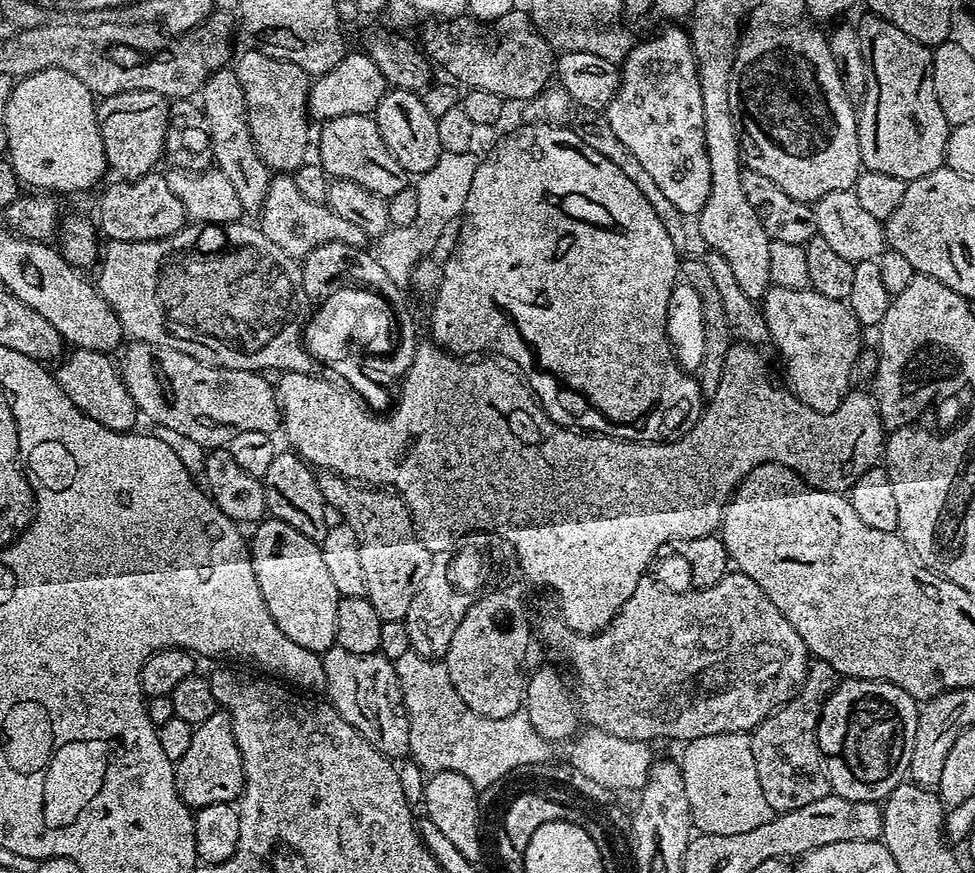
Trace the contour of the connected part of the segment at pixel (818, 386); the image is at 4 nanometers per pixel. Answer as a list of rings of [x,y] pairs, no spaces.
[[[773,286],[769,288],[768,295],[762,301],[762,311],[764,313],[764,321],[768,323],[767,335],[772,336],[774,343],[780,347],[782,355],[788,359],[788,380],[791,391],[798,397],[799,403],[805,408],[813,408],[816,412],[832,412],[841,402],[841,399],[848,395],[850,385],[848,383],[852,380],[852,367],[856,364],[856,355],[860,352],[860,332],[862,332],[861,325],[856,323],[856,316],[852,313],[851,308],[843,300],[835,300],[834,298],[826,298],[822,294],[813,292],[808,288],[781,288]]]

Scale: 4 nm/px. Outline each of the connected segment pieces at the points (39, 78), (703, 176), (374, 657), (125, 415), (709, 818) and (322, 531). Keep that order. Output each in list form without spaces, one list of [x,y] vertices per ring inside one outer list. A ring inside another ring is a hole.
[[[47,68],[41,72],[36,72],[33,76],[23,77],[23,79],[13,87],[12,97],[6,110],[6,130],[8,131],[8,151],[6,156],[16,172],[17,177],[19,177],[25,185],[33,184],[33,186],[36,187],[33,189],[47,190],[52,194],[61,194],[60,192],[84,192],[87,188],[94,187],[95,184],[103,178],[104,172],[106,173],[104,147],[102,146],[102,138],[100,137],[100,124],[96,120],[97,107],[98,104],[94,99],[93,93],[89,92],[86,86],[82,86],[82,82],[78,82],[78,78],[74,78],[74,74],[66,74],[66,70]]]
[[[665,27],[656,32],[657,36],[626,52],[624,68],[622,64],[618,72],[616,95],[606,109],[606,123],[622,146],[646,166],[662,194],[678,206],[685,218],[696,218],[710,198],[712,175],[692,38],[678,27]]]
[[[333,646],[323,653],[324,682],[327,699],[338,715],[346,718],[362,738],[370,742],[383,756],[409,755],[410,728],[407,706],[404,704],[400,679],[393,661],[375,652],[370,654],[350,654],[350,650],[342,650]]]
[[[73,347],[71,351],[54,368],[56,381],[66,398],[70,398],[86,418],[94,418],[94,422],[98,422],[98,426],[106,426],[106,430],[133,431],[137,427],[138,409],[134,398],[130,398],[130,390],[126,390],[126,382],[120,377],[117,361],[107,352],[89,348]]]
[[[731,732],[706,735],[685,745],[680,765],[693,827],[697,831],[705,835],[742,834],[772,819],[774,813],[760,787],[750,739],[747,733]]]
[[[291,450],[277,451],[274,462],[270,462],[270,470],[262,478],[262,483],[264,507],[271,519],[286,522],[286,526],[294,526],[298,534],[311,540],[319,542],[326,538],[330,527],[330,509],[322,498],[317,473],[308,461]]]

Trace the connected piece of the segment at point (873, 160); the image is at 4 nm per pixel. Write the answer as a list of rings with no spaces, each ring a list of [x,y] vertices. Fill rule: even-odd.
[[[880,16],[865,17],[855,25],[870,73],[862,111],[856,118],[860,163],[869,172],[917,180],[942,167],[950,131],[946,114],[938,106],[938,94],[934,94],[932,48],[902,34],[898,26]]]

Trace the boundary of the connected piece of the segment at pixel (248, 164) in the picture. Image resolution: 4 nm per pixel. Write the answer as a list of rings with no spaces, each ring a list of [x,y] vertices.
[[[225,66],[212,73],[204,81],[198,93],[198,100],[201,100],[199,103],[202,105],[202,120],[208,129],[208,137],[212,143],[215,167],[224,172],[226,178],[230,178],[245,213],[259,213],[266,202],[270,169],[264,165],[254,146],[254,138],[250,134],[248,125],[248,107],[244,101],[244,91],[235,71]]]

